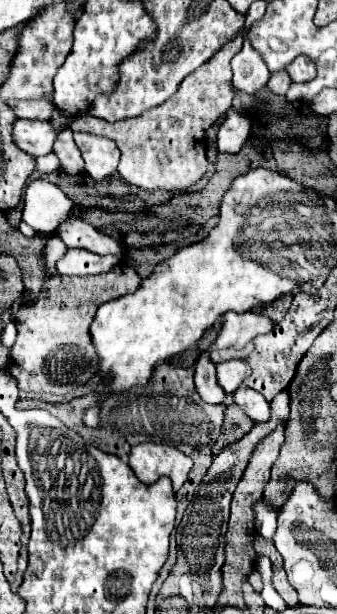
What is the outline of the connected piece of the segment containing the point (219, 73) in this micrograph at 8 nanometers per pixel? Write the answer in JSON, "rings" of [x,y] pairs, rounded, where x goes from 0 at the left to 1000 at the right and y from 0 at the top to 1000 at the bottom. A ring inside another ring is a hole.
{"rings":[[[718,55],[700,59],[700,65],[677,68],[617,104],[605,104],[605,111],[588,111],[582,117],[570,117],[570,124],[558,124],[558,130],[546,130],[546,137],[534,137],[522,156],[499,160],[487,169],[475,169],[463,176],[445,176],[445,179],[421,182],[404,192],[392,192],[392,195],[356,195],[344,202],[320,202],[315,195],[279,195],[279,189],[255,186],[255,189],[231,189],[214,199],[214,215],[220,212],[231,212],[231,215],[285,215],[297,221],[320,221],[320,225],[344,228],[350,241],[362,244],[350,280],[356,280],[356,287],[380,300],[409,303],[409,306],[439,309],[439,313],[457,313],[457,309],[546,313],[546,309],[558,309],[570,300],[582,300],[611,283],[617,261],[611,261],[611,235],[599,235],[599,231],[605,231],[611,212],[653,189],[665,189],[677,182],[677,176],[688,173],[694,147],[688,147],[688,137],[682,137],[688,124],[677,124],[677,117],[688,121],[682,98],[688,98],[688,91],[700,85],[712,85],[712,78],[718,78]]]}

